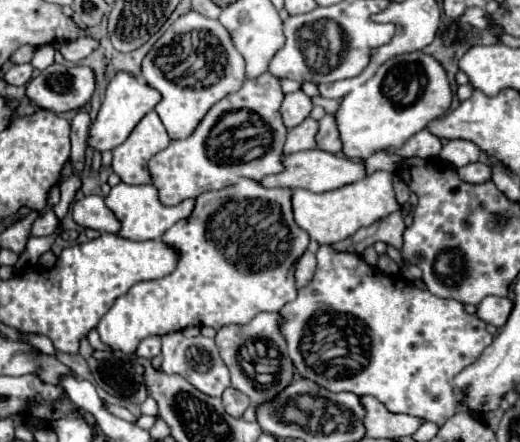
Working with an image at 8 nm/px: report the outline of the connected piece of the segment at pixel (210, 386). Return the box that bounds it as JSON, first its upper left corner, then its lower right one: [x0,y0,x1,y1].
[162,331,230,397]

